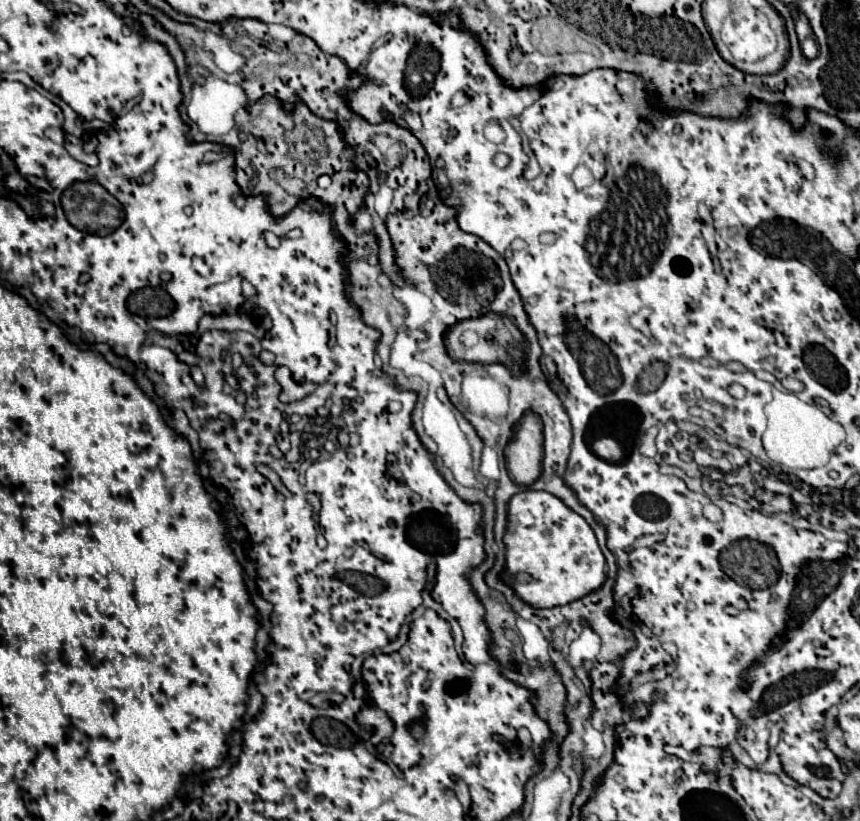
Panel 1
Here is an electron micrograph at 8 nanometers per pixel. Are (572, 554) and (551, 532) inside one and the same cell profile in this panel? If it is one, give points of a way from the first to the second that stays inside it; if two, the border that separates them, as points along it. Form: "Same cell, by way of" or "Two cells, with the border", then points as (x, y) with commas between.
Same cell, by way of (559, 560), (557, 551)

